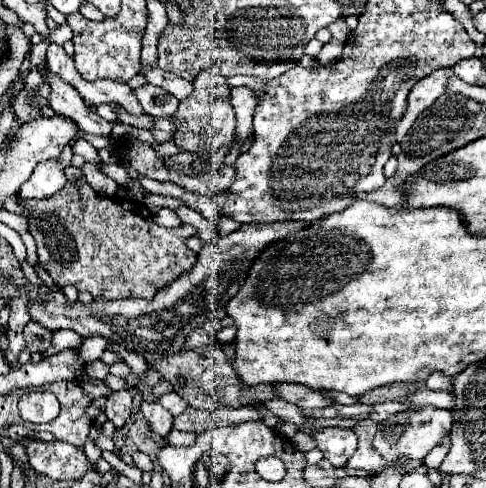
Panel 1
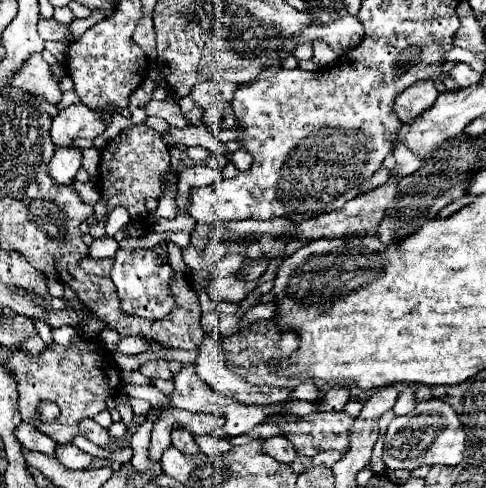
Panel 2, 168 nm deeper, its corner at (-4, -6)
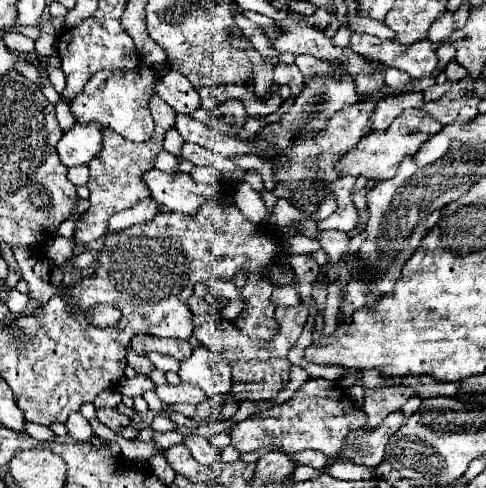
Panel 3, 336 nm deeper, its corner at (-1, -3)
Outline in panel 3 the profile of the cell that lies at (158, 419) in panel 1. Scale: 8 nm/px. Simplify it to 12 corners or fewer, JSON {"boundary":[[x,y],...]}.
{"boundary":[[189,434],[183,444],[201,464],[215,464],[221,452],[209,438]]}

